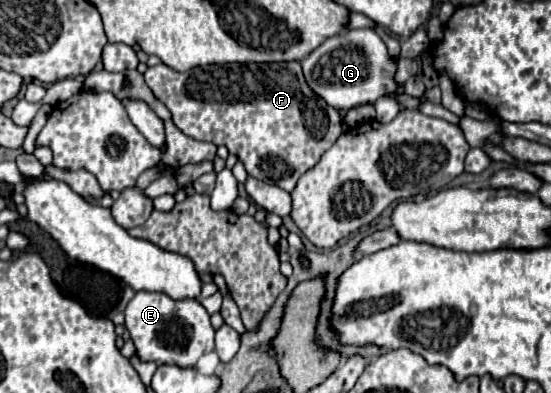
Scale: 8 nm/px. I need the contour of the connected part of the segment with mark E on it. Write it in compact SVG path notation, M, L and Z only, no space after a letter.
M137 292L129 308L125 308L125 326L131 332L141 360L189 368L195 366L203 354L213 352L215 330L211 328L207 310L197 300L171 300L159 292Z

